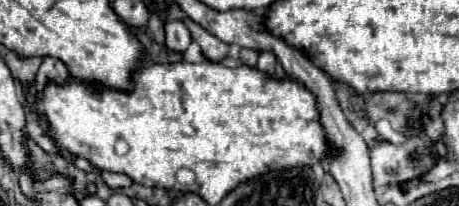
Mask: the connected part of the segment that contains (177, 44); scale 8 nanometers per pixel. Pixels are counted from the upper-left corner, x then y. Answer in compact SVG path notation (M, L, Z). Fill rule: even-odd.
M166 20L164 28L166 28L166 46L168 48L172 48L176 52L184 52L188 48L188 44L192 42L192 36L182 20Z

